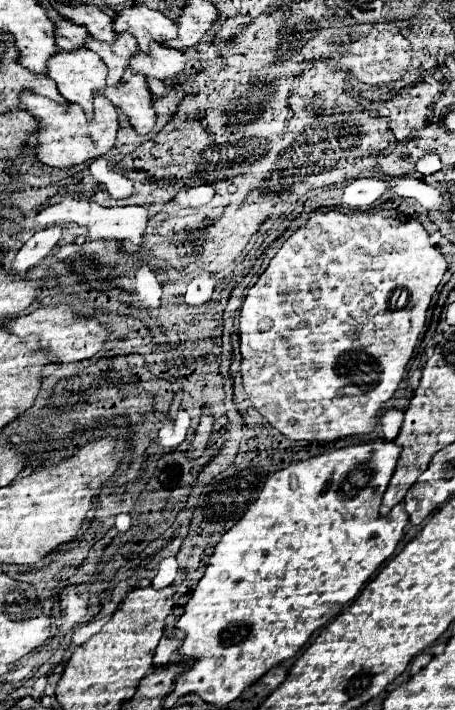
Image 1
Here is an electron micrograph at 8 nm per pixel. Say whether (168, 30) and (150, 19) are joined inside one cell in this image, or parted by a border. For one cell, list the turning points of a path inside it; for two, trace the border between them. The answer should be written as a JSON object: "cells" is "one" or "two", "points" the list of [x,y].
{"cells":"one","points":[[159,27]]}

